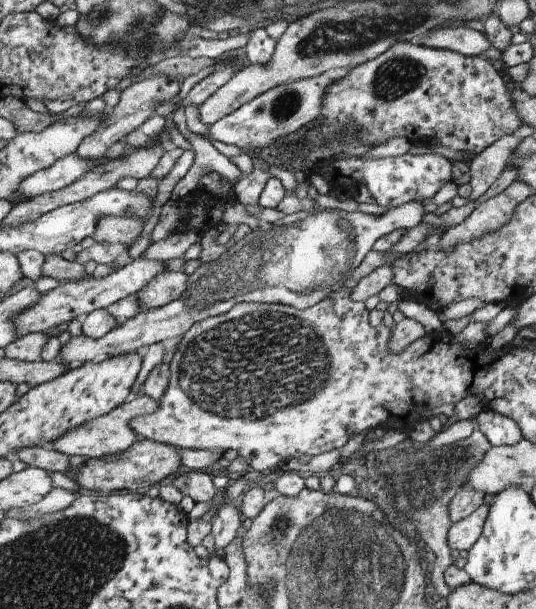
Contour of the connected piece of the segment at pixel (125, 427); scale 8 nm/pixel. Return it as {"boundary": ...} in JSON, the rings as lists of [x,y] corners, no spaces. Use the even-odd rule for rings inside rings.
{"boundary":[[[141,393],[137,395],[137,398],[131,400],[131,402],[121,403],[118,408],[114,408],[111,412],[99,418],[94,418],[81,426],[72,428],[70,431],[64,432],[57,440],[54,440],[50,446],[57,452],[63,453],[68,457],[77,454],[83,456],[85,460],[96,459],[124,451],[126,448],[129,448],[135,440],[139,439],[134,434],[134,430],[131,430],[130,420],[139,415],[152,413],[158,407],[158,404],[158,401]]]}

